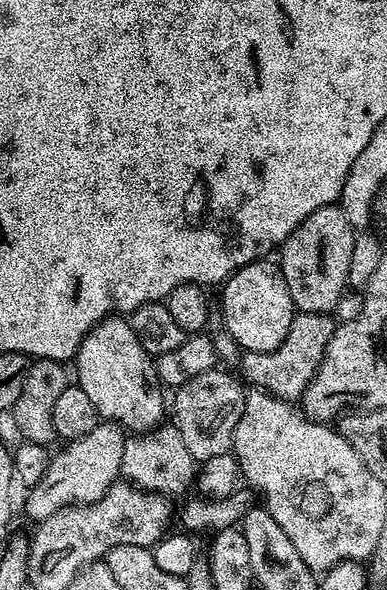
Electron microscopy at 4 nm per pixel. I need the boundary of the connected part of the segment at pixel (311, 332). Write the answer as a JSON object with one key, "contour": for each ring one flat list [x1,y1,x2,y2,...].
{"contour":[[295,312,292,327,288,327,288,335,276,351,243,352,240,357,240,370,246,379,245,384,255,390,278,397,281,401,294,403,301,398,302,393,312,383,316,371,326,354,328,343,336,328,335,318,329,313,299,313]]}

